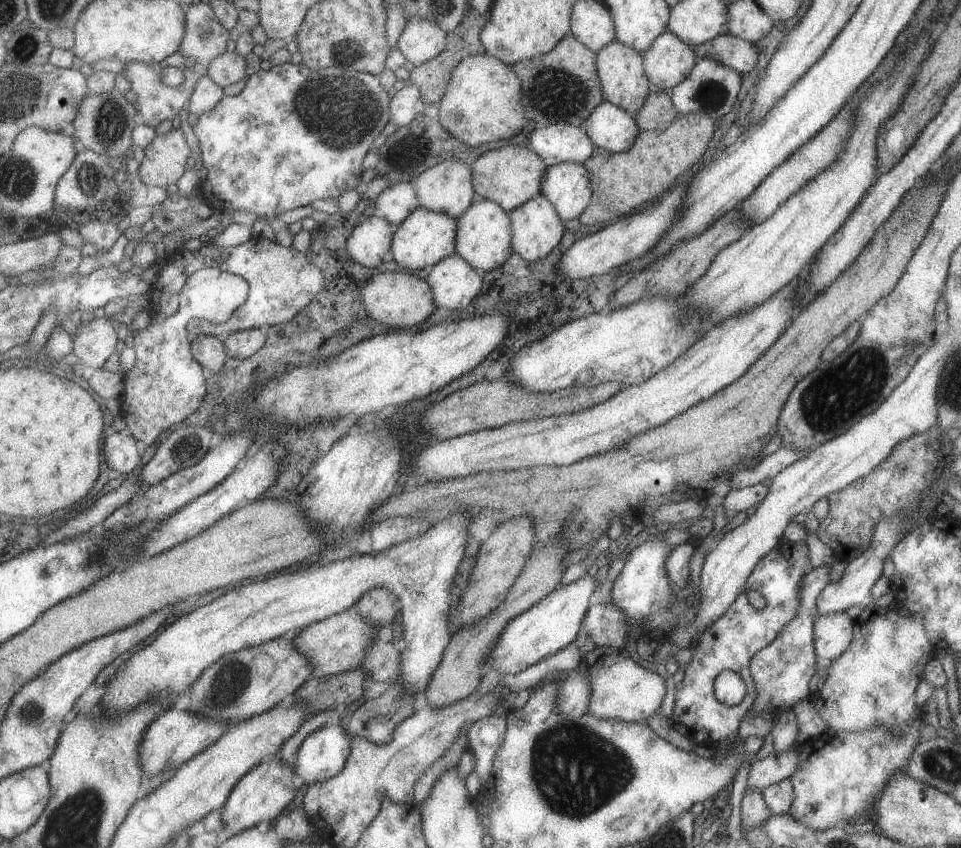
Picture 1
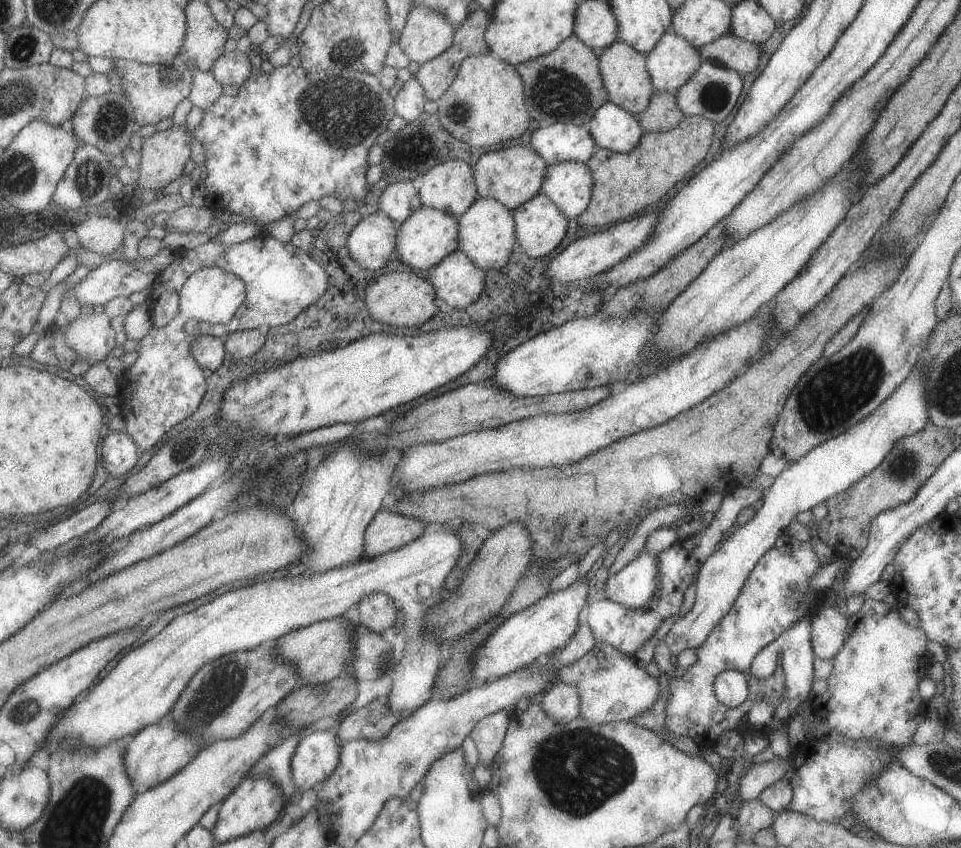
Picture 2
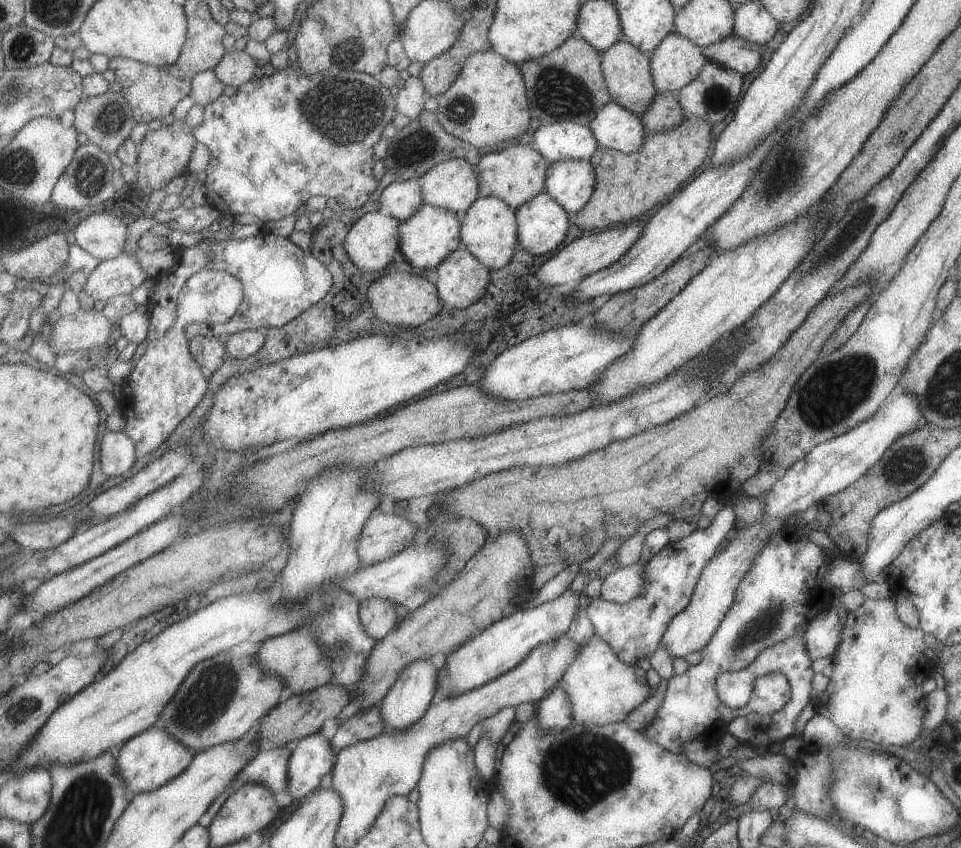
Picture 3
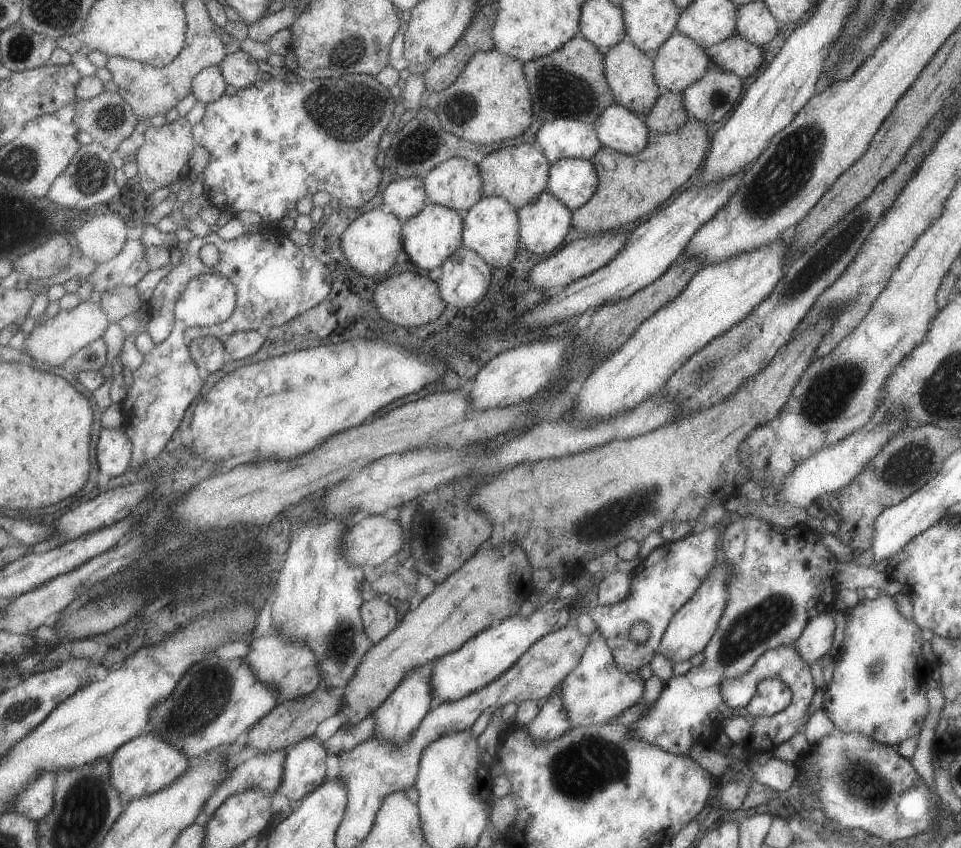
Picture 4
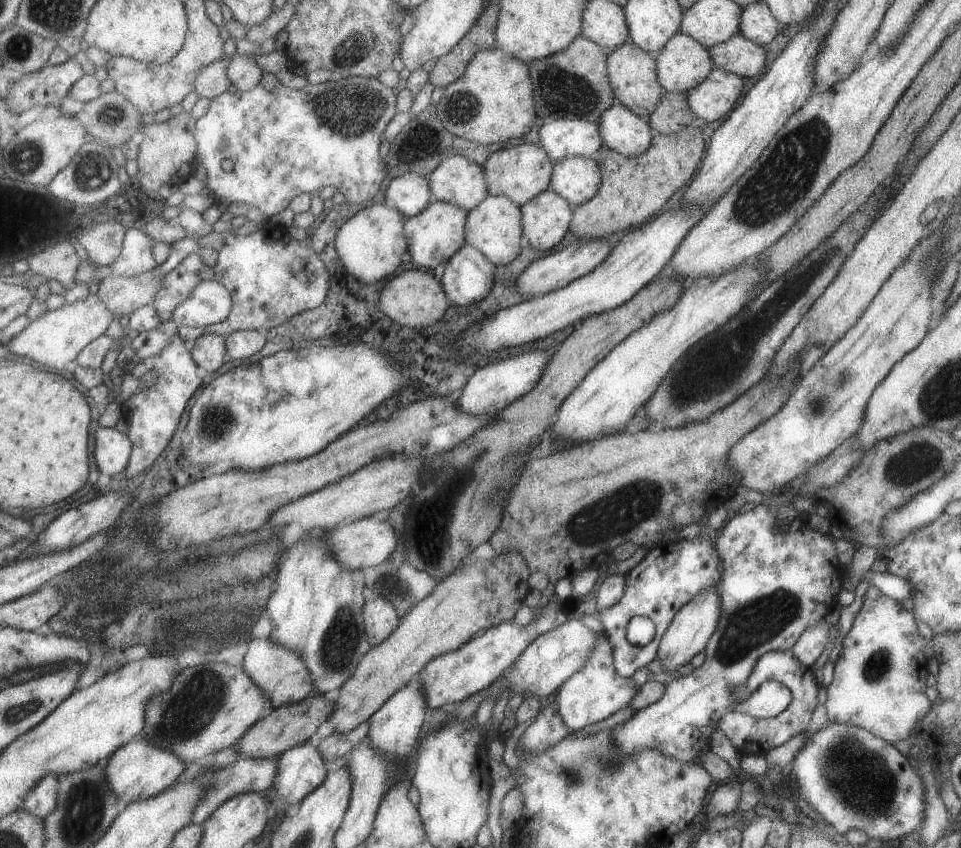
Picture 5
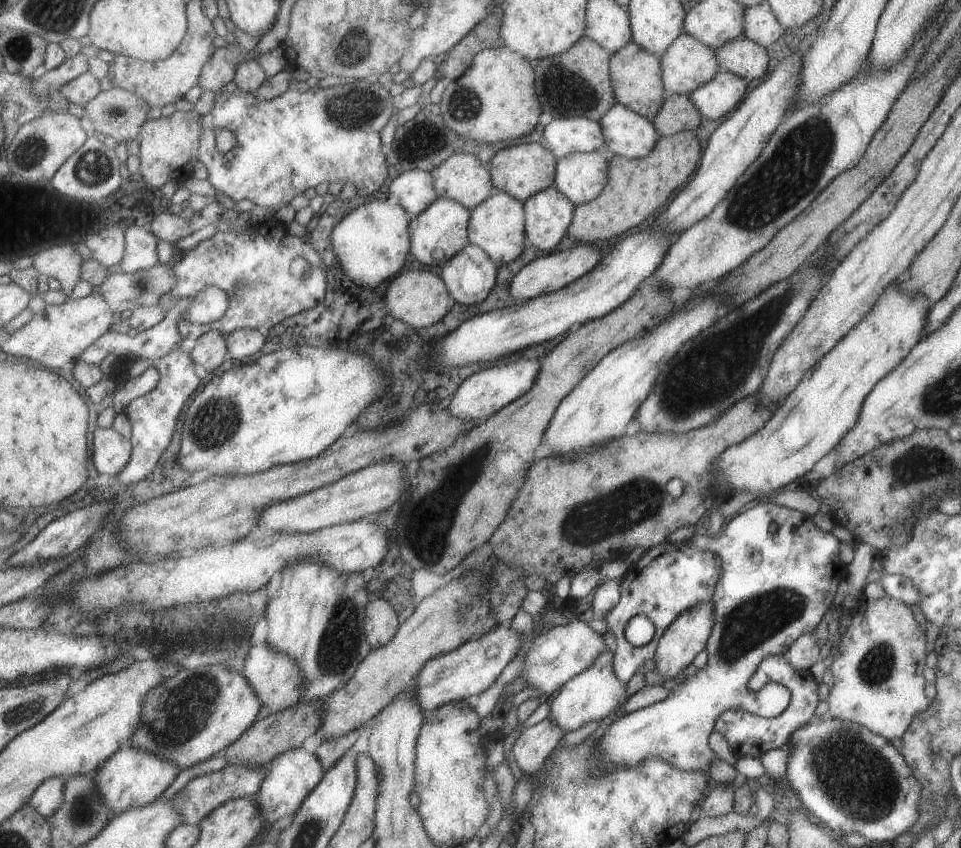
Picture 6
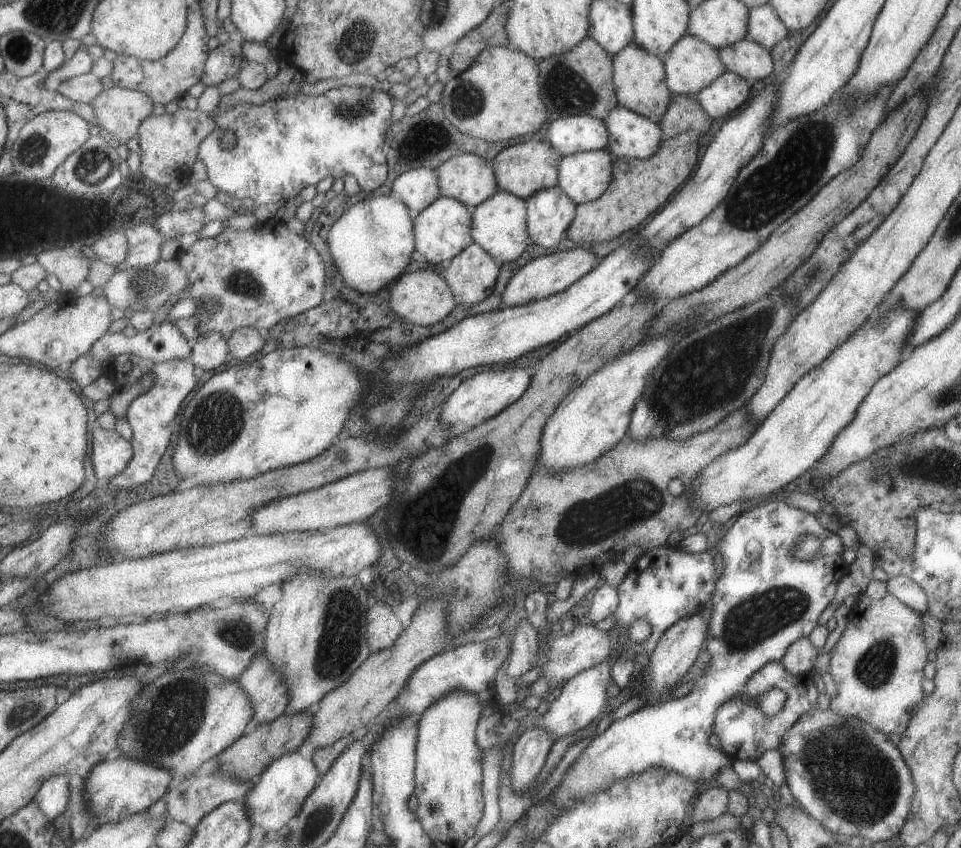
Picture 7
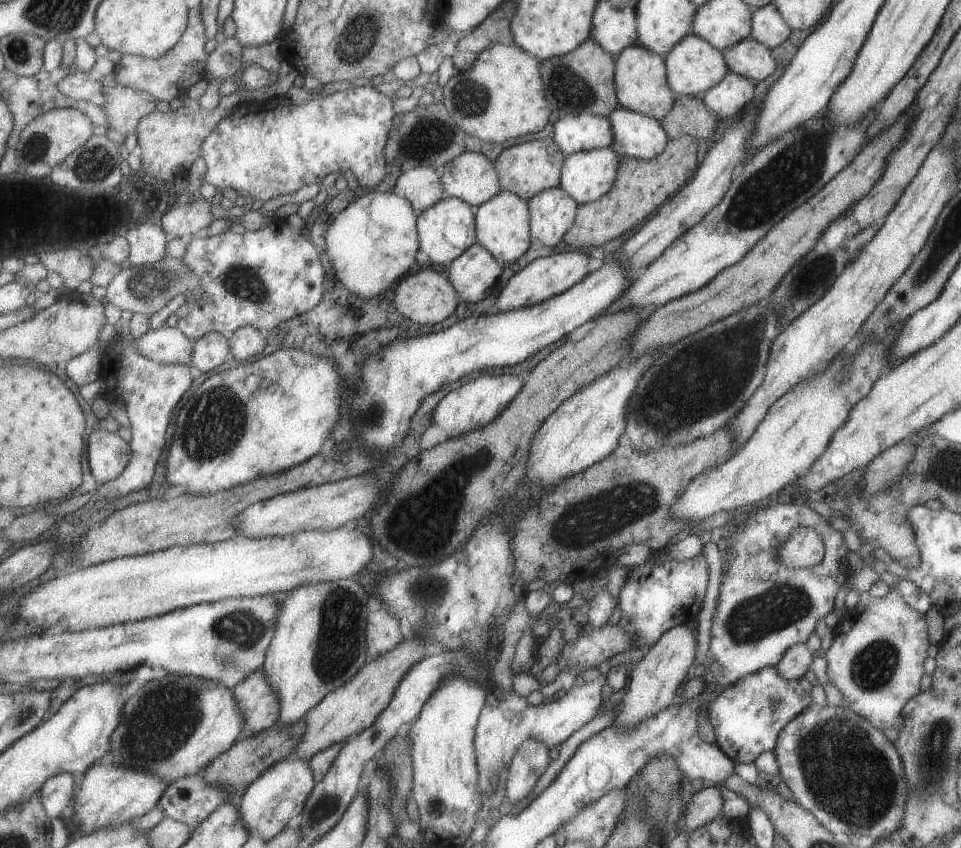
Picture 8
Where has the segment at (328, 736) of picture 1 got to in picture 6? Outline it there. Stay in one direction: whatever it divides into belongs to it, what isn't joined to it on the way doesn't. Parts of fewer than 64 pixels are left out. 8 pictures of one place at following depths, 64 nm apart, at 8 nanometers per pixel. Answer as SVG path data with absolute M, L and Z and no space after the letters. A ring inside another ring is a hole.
M302 747L276 757L268 766L267 776L262 780L259 792L253 797L262 810L263 826L275 822L278 825L287 823L289 816L296 814L307 797L317 788L325 773L320 758L314 753L305 752Z

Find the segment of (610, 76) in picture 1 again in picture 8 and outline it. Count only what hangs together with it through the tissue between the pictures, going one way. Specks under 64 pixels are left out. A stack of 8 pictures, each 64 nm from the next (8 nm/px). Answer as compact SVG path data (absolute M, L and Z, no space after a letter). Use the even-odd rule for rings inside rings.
M639 44L628 46L615 56L615 87L619 106L658 121L671 110L675 100L675 94L667 84L664 59Z

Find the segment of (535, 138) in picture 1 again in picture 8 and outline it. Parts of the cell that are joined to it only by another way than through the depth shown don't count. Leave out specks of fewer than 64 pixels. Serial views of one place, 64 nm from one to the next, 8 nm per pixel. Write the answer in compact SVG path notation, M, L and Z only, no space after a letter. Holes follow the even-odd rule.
M569 115L555 124L553 132L553 138L567 156L609 147L613 140L612 125L605 115Z

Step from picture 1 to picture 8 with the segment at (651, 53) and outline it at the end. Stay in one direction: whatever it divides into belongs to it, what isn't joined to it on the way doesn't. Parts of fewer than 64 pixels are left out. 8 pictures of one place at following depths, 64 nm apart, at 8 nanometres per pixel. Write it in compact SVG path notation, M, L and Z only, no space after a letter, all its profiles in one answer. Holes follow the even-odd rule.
M695 34L684 36L663 56L663 59L666 66L667 84L675 96L701 96L706 90L714 87L728 71L722 52Z

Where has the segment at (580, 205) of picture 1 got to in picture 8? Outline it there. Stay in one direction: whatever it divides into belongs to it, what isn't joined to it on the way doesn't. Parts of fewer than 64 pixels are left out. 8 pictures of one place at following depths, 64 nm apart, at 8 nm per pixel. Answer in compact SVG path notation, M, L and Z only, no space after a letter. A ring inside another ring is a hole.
M611 147L568 155L562 187L580 204L596 201L615 184L620 156Z

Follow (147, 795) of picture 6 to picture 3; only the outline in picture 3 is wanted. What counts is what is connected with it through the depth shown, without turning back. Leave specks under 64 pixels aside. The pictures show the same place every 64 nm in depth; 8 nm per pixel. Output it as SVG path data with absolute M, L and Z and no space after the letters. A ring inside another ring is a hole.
M153 726L124 743L118 755L120 777L128 786L129 794L135 795L157 790L183 774L193 762L195 753L165 729Z

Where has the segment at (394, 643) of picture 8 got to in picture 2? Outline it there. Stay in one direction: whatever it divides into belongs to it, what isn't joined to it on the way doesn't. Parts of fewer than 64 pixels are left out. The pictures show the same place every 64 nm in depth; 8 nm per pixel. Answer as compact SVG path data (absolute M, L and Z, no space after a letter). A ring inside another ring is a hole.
M375 593L360 601L356 611L361 623L374 633L381 634L397 624L399 608L400 605L389 595Z

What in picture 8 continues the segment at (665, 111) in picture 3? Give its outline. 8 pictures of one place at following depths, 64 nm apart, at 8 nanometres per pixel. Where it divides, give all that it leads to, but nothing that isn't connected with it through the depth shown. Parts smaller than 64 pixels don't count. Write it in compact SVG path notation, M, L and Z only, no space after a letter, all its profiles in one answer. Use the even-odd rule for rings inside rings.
M675 96L671 110L662 118L660 123L669 139L675 140L682 134L689 135L695 140L713 140L713 130L717 118L703 104L700 96Z

